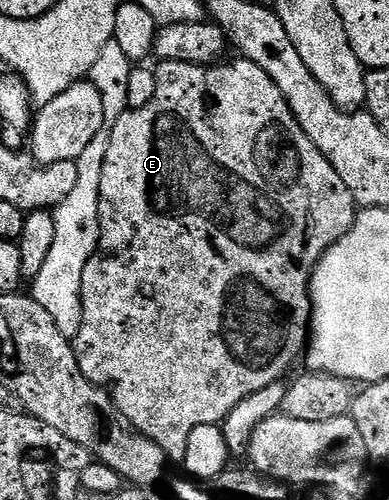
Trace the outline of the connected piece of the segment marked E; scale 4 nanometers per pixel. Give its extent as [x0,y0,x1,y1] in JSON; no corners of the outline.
[72,59,359,463]

